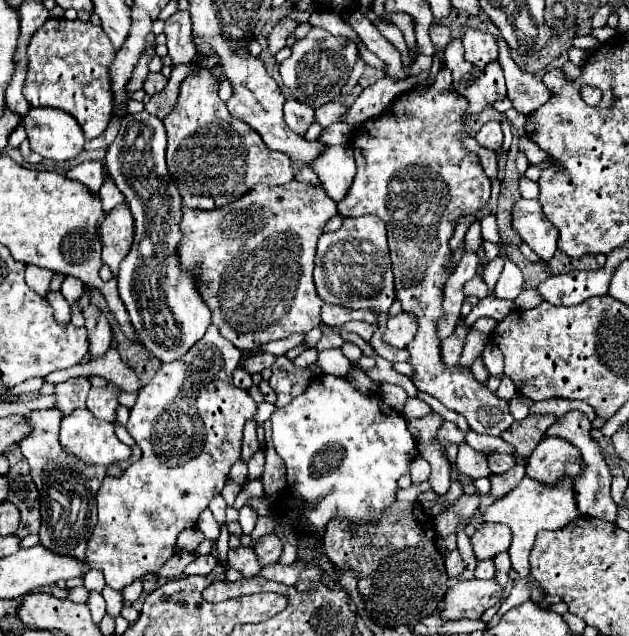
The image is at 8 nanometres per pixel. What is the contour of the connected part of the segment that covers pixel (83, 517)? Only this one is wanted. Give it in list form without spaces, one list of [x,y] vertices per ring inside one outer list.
[[[57,408],[33,410],[27,416],[31,434],[19,442],[25,460],[31,466],[33,482],[41,494],[41,544],[57,554],[85,558],[85,546],[97,524],[97,490],[107,474],[105,466],[85,466],[79,458],[65,454],[59,442],[59,422],[63,414]]]

